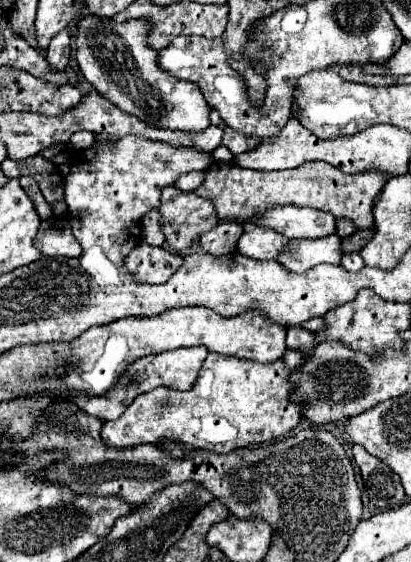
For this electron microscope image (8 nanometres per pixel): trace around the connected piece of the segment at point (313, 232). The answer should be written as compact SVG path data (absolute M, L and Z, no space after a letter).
M277 205L273 209L267 209L267 213L257 217L255 221L247 223L255 227L275 229L289 239L319 239L335 233L335 217L331 213L297 205Z

